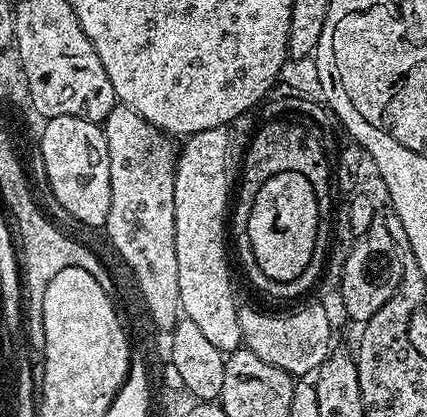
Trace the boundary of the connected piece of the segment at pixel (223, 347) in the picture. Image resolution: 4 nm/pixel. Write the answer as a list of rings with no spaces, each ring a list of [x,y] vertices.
[[[221,127],[210,131],[198,131],[187,138],[179,150],[174,179],[174,251],[178,251],[178,295],[180,308],[187,320],[201,329],[202,335],[227,355],[241,348],[238,302],[232,294],[232,273],[228,270],[230,253],[224,250],[226,241],[226,214],[230,209],[230,185],[228,189],[228,132]]]

